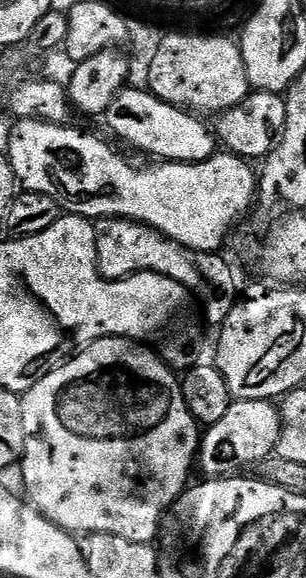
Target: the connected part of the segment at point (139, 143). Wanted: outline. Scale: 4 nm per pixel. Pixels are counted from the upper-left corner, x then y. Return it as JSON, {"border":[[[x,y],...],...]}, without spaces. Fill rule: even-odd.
{"border":[[[127,86],[110,103],[104,117],[104,123],[126,144],[147,152],[150,158],[162,162],[195,164],[204,162],[216,151],[216,136],[206,129],[205,119],[191,114],[177,104],[164,102],[145,87]],[[215,144],[215,145],[214,145]]]}

